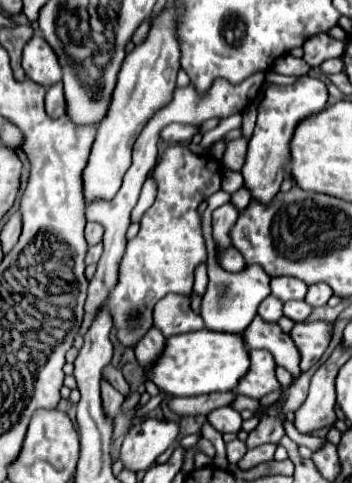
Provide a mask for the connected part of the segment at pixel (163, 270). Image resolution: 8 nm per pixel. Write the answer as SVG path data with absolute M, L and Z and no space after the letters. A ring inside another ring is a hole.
M171 145L161 155L159 163L155 165L151 177L157 183L157 197L155 203L145 211L141 219L139 233L135 239L127 243L127 251L123 255L121 267L119 267L119 283L111 293L109 299L109 311L113 317L113 325L117 327L117 337L123 345L133 347L135 341L141 339L145 329L153 327L153 307L159 299L163 299L169 293L179 295L191 295L193 291L193 277L195 269L201 263L207 263L207 247L201 231L201 215L197 213L197 207L215 191L221 189L221 165L213 157L203 157L191 153L185 145Z

